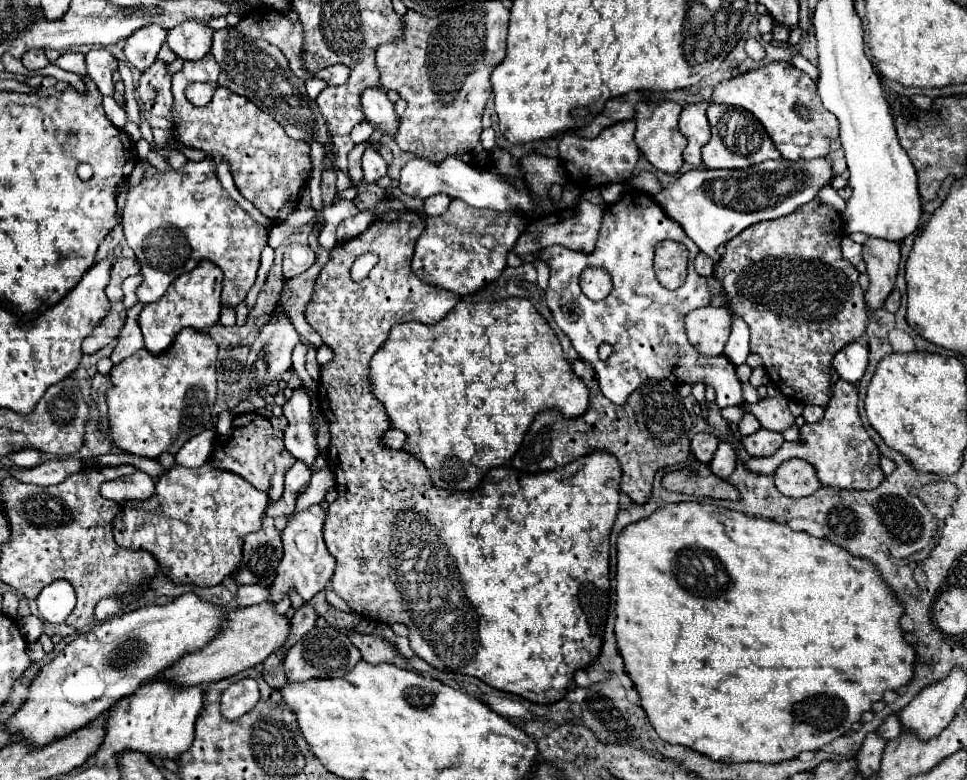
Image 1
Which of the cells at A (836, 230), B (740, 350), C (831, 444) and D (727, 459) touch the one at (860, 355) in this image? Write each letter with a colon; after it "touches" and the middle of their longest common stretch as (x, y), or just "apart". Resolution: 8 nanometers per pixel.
A: touches (840, 350)
B: apart
C: touches (846, 381)
D: apart

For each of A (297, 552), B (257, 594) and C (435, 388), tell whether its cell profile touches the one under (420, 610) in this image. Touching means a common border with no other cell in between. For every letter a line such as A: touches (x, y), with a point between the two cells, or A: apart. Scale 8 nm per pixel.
A: touches (327, 548)
B: apart
C: touches (383, 344)

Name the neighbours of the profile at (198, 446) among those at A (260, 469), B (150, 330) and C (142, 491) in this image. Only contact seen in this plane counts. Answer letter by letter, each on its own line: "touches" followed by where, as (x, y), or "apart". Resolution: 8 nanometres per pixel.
A: touches (210, 445)
B: apart
C: apart

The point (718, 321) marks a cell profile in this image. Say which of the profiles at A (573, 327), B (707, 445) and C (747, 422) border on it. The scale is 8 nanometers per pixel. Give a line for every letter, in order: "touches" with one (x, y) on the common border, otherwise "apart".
A: touches (688, 337)
B: apart
C: apart

